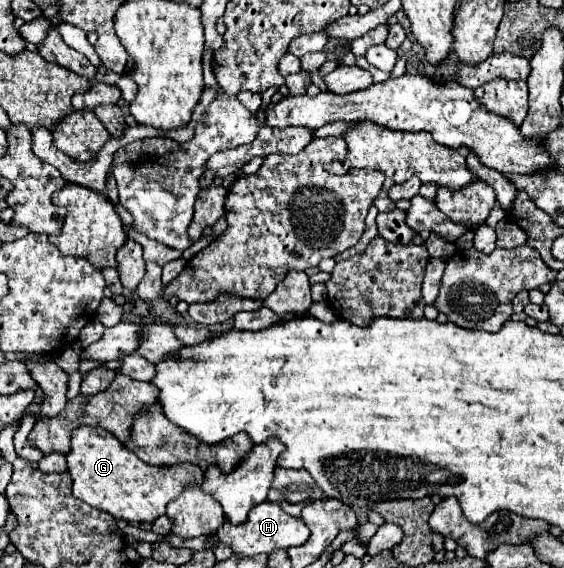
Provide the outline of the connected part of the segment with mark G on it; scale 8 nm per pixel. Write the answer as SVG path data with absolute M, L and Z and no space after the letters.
M78 427L72 435L72 451L66 459L68 473L74 481L74 495L90 507L128 523L152 523L166 513L166 505L186 487L198 487L204 483L204 471L192 463L168 469L146 465L114 435L102 431L102 427Z

